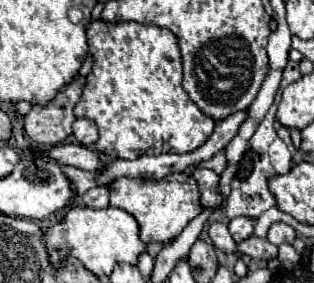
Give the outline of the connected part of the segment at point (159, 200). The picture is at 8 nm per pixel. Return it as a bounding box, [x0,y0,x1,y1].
[110,173,202,244]

